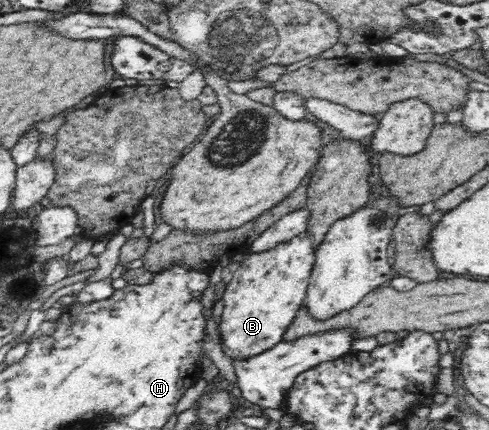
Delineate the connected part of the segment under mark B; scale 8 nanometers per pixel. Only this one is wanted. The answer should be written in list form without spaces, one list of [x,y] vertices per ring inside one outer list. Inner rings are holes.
[[[302,232],[300,236],[292,238],[290,242],[278,244],[278,248],[274,248],[274,250],[268,250],[268,252],[264,252],[264,254],[246,254],[240,268],[238,268],[236,272],[229,276],[228,284],[224,285],[224,290],[222,291],[224,309],[222,310],[222,314],[220,314],[220,322],[218,322],[217,330],[219,331],[219,336],[222,337],[222,346],[224,348],[224,354],[226,357],[232,358],[233,362],[238,362],[238,360],[248,360],[248,358],[258,356],[258,354],[266,352],[266,350],[270,350],[270,348],[274,348],[274,346],[276,346],[278,342],[284,341],[284,336],[288,331],[288,328],[290,328],[290,324],[294,322],[294,318],[296,318],[298,310],[302,308],[302,300],[304,300],[306,289],[311,277],[311,271],[315,262],[315,253],[316,252],[314,250],[314,247],[312,246],[311,238],[307,236],[306,232]]]

